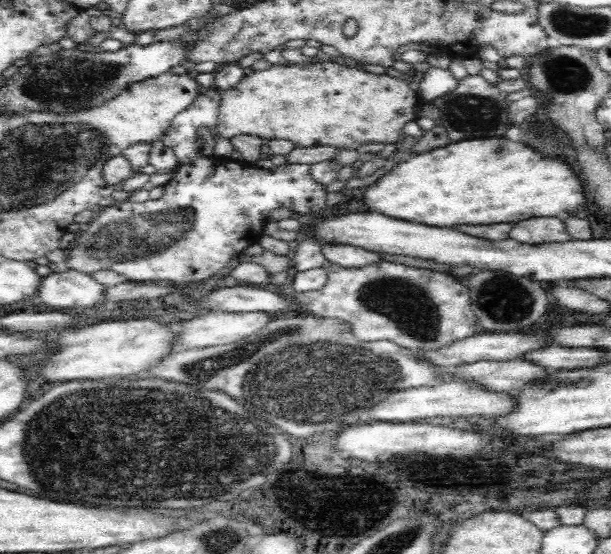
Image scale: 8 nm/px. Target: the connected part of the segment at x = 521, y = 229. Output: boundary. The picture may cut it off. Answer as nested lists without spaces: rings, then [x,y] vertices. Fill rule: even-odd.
[[[564,216],[550,218],[528,218],[516,224],[516,230],[510,232],[510,238],[526,244],[550,244],[550,242],[570,242],[572,235],[566,231]]]

